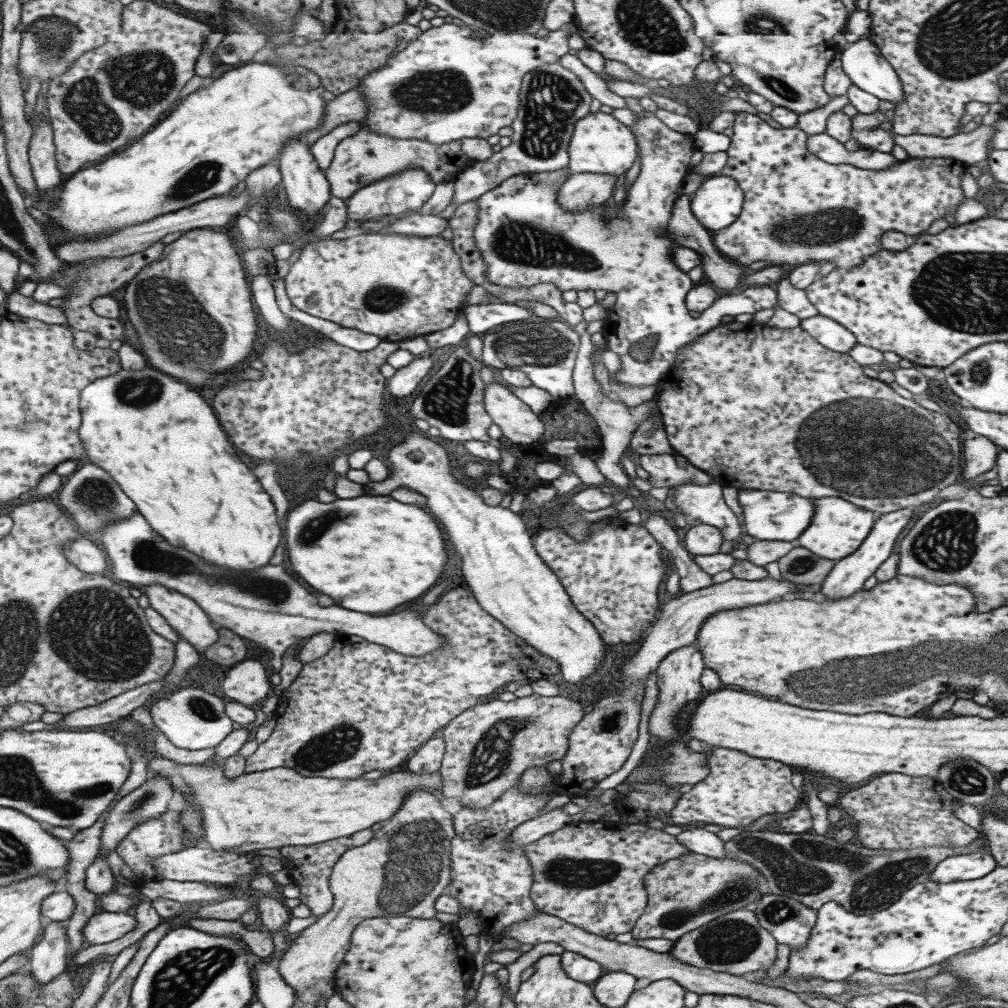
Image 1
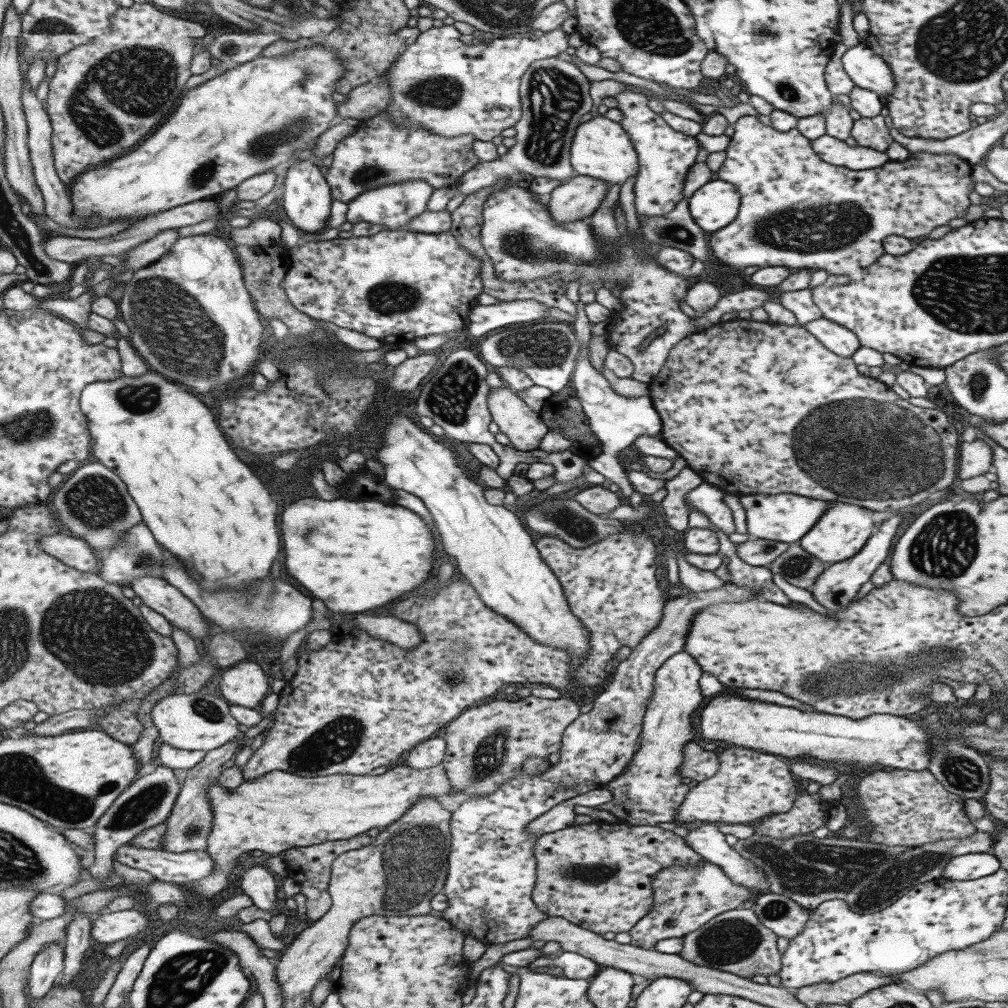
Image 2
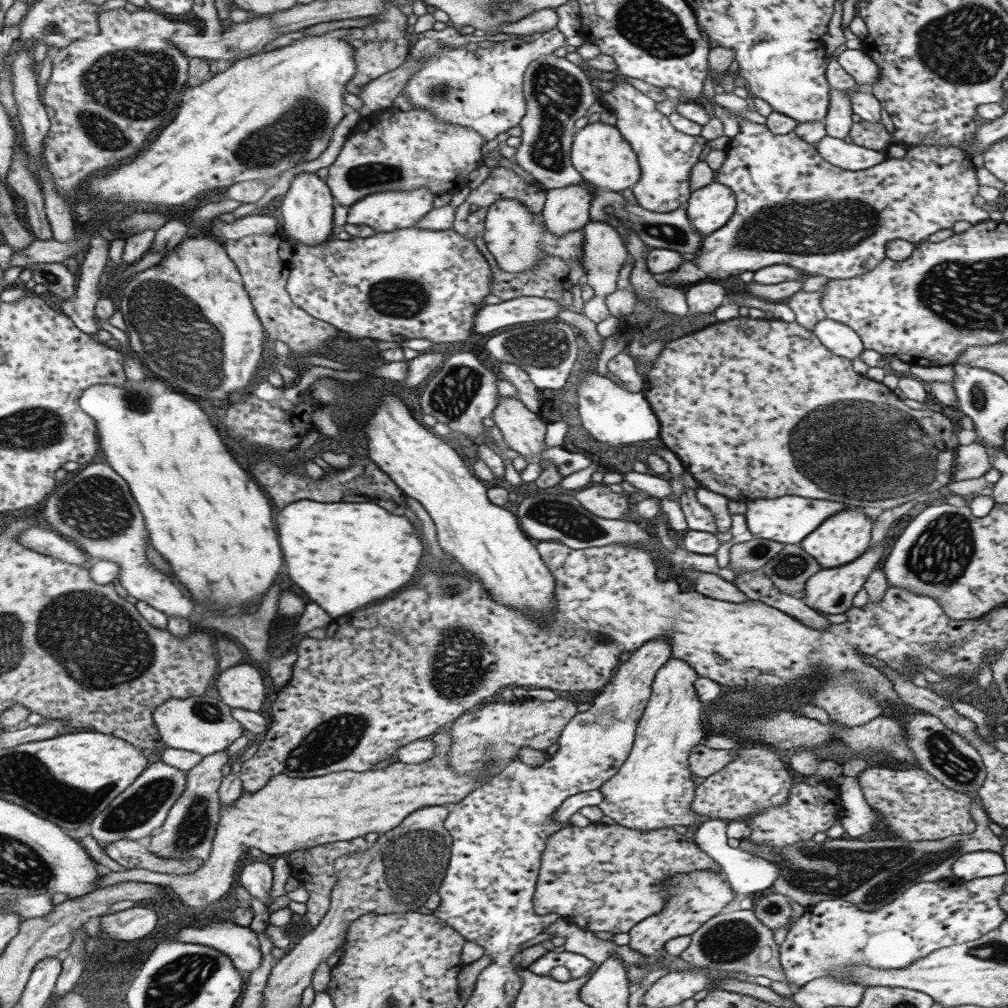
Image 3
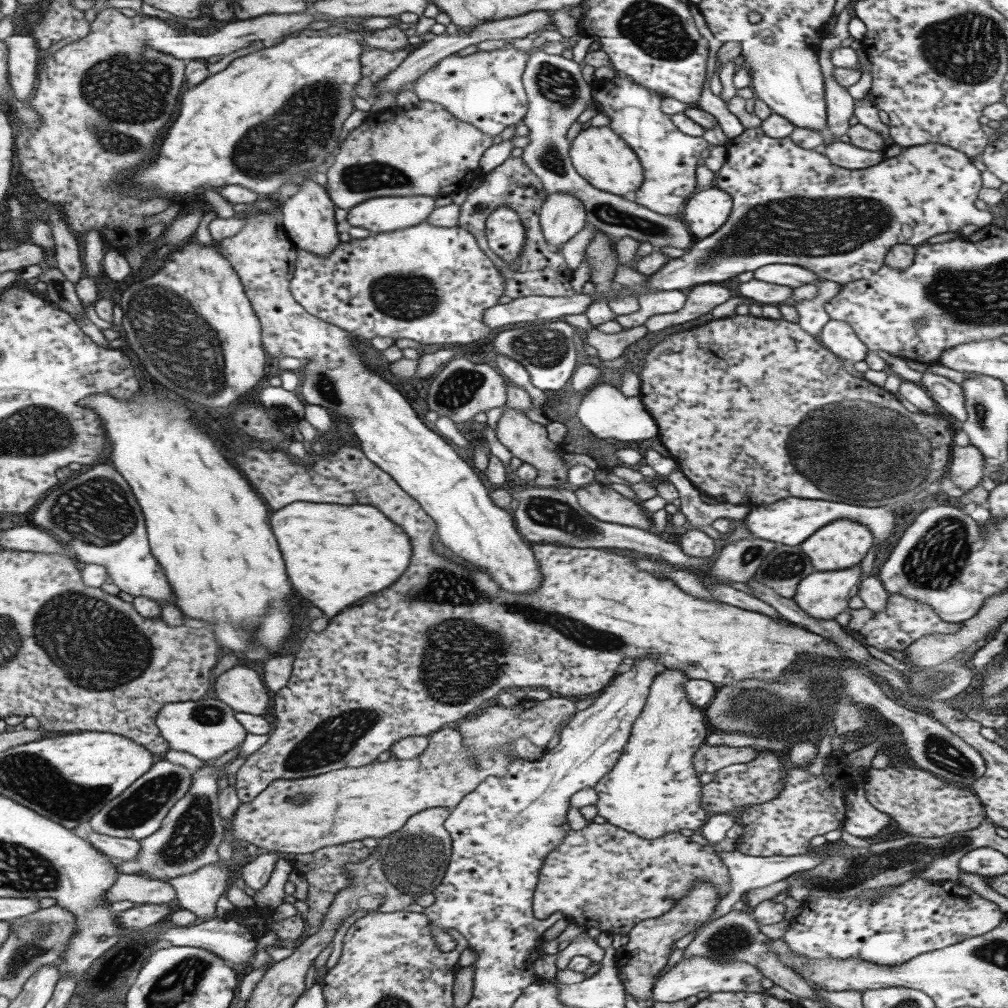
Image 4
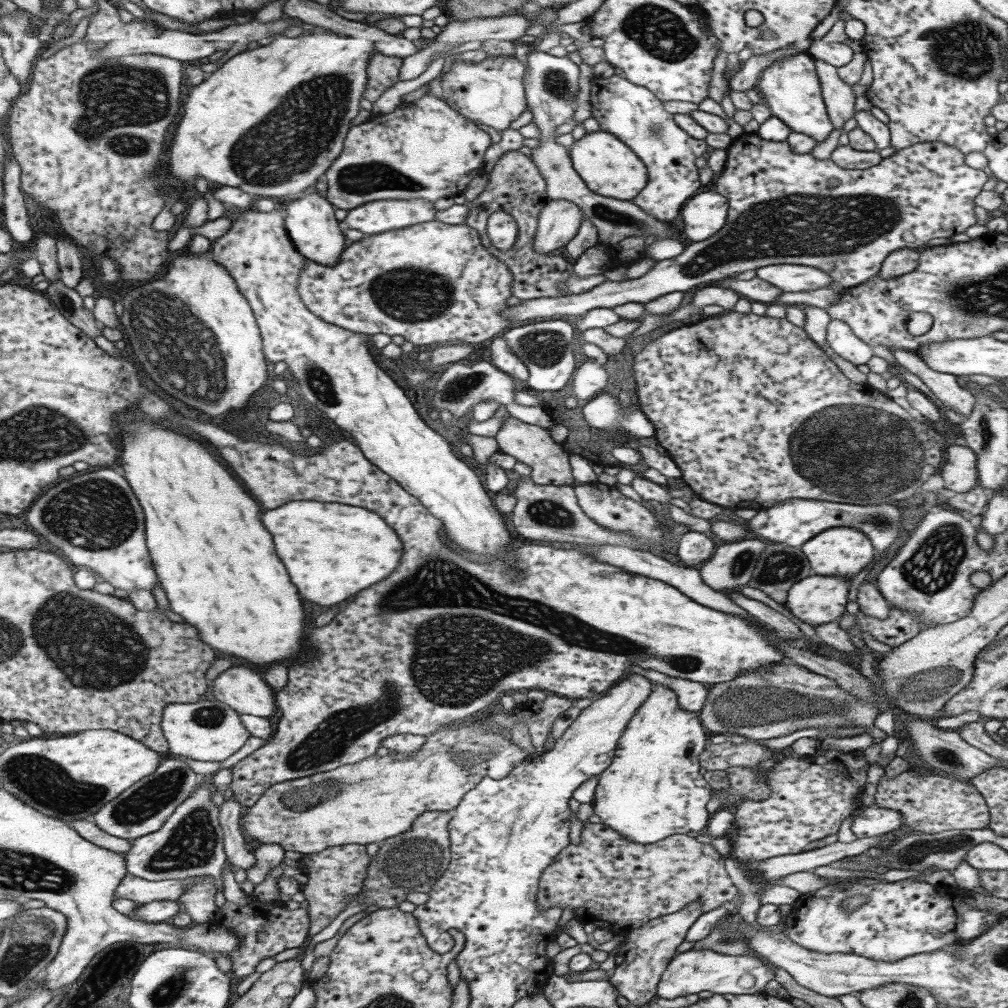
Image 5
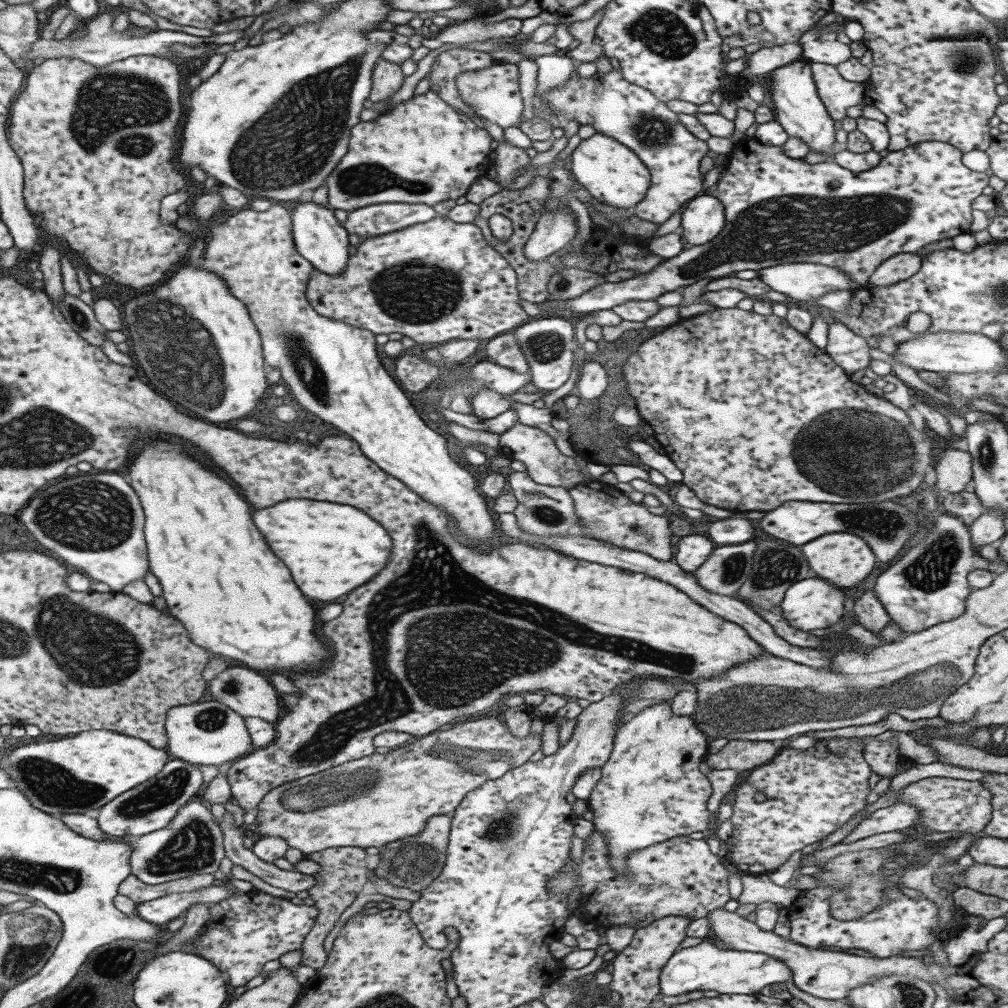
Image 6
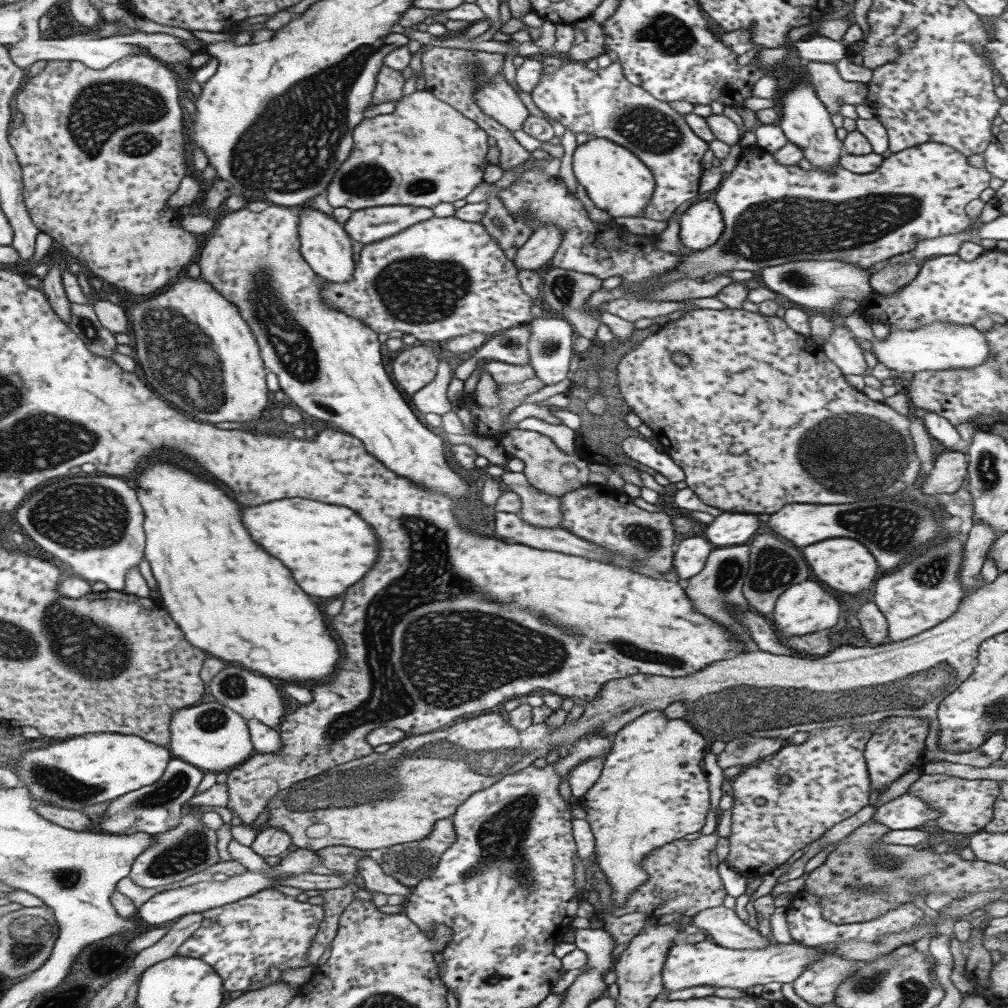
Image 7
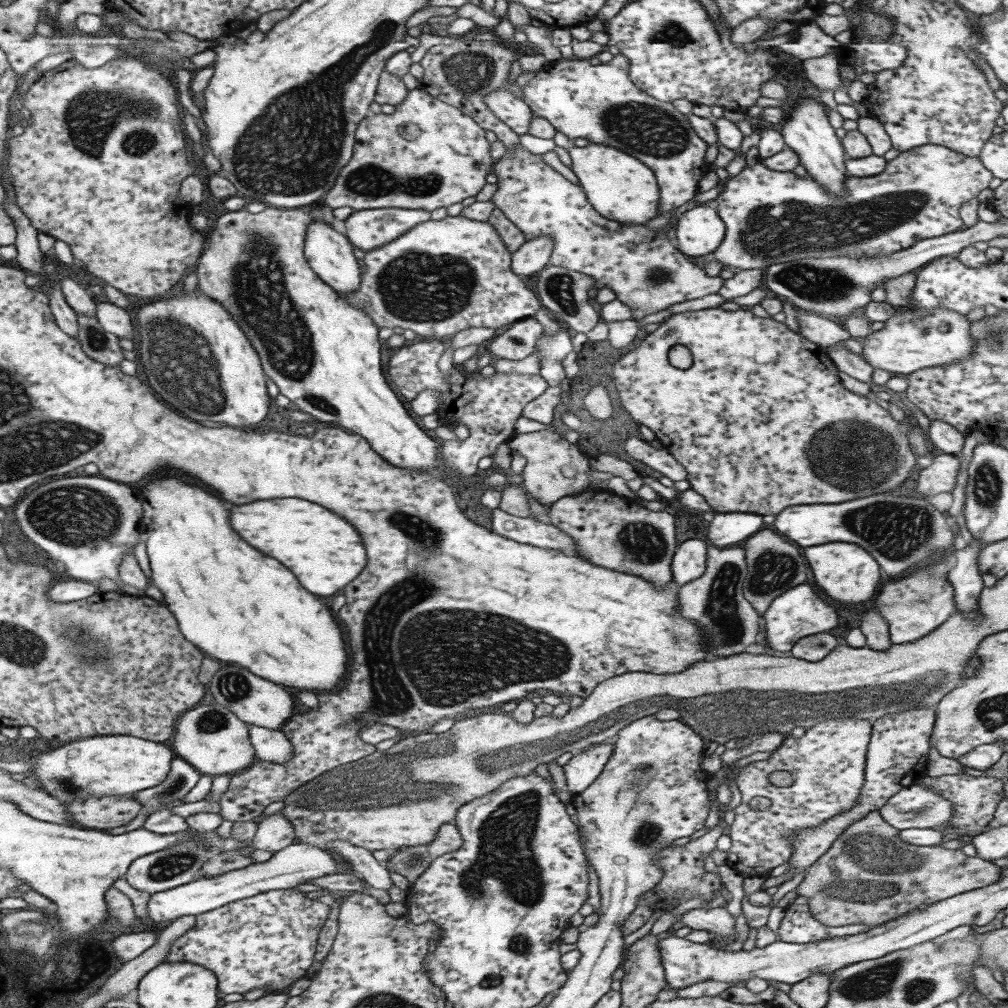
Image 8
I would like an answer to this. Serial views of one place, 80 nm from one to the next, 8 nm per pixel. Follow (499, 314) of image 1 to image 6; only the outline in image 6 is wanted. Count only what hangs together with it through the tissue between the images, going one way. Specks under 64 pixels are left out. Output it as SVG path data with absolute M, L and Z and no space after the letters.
M750 135L750 139L745 139L743 137L735 143L727 153L723 172L721 172L721 176L719 176L719 180L716 182L715 190L713 190L713 192L715 192L715 198L720 200L723 205L725 221L723 228L715 238L708 240L706 242L707 244L701 244L701 246L693 246L692 248L687 248L687 250L681 250L679 255L665 259L659 264L656 264L650 271L635 275L633 278L616 283L605 281L604 283L590 288L582 295L567 300L553 300L547 298L547 301L538 303L539 310L540 312L547 312L547 310L565 310L565 312L574 312L583 315L595 312L596 310L607 310L612 306L617 306L622 302L631 300L646 302L650 305L660 294L675 290L680 291L680 289L689 284L695 284L698 280L701 280L701 278L710 278L711 280L732 276L736 272L741 272L741 270L756 271L760 268L769 268L769 266L785 264L787 262L810 262L811 264L822 264L823 266L830 266L831 268L835 267L843 274L846 274L848 280L850 280L852 284L864 286L868 283L869 276L873 274L878 264L881 264L886 258L901 253L919 253L921 248L925 247L925 245L929 245L930 242L943 240L944 238L953 238L955 235L968 232L972 220L972 200L977 198L977 196L981 194L981 190L987 186L989 173L973 172L973 170L969 170L969 168L962 163L961 155L962 152L950 144L937 141L923 141L898 151L888 151L887 155L881 157L880 161L873 166L873 168L854 173L846 168L841 168L831 159L815 164L808 164L803 161L803 159L794 159L785 156L780 146L762 145L758 140L754 139L753 135Z

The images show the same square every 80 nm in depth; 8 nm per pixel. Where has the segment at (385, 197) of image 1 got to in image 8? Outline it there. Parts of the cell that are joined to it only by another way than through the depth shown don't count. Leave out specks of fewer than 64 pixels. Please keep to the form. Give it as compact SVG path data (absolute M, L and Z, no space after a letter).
M372 208L353 211L338 227L352 247L363 253L383 247L416 224L429 220L423 209Z

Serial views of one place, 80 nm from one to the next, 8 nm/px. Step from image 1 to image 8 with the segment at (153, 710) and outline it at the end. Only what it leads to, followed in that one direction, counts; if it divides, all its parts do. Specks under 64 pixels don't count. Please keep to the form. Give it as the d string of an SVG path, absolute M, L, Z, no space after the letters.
M220 704L199 705L182 712L176 720L174 732L172 752L201 775L231 776L247 768L255 760L254 748L248 737L248 726Z

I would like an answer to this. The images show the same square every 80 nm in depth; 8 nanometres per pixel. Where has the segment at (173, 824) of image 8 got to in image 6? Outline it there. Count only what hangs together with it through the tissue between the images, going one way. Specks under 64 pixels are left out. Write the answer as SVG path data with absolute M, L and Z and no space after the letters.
M169 758L155 776L122 792L98 808L94 813L97 826L111 838L130 839L161 830L175 816L179 807L200 793L203 784L201 771L195 765Z

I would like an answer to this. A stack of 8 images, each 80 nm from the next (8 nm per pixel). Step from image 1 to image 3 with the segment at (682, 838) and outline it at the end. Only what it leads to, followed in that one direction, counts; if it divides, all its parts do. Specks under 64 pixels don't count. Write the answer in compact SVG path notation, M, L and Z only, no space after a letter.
M706 820L695 830L692 841L705 853L713 859L722 870L724 880L729 884L734 892L734 898L738 900L748 893L754 893L758 890L770 889L772 882L778 875L780 866L773 864L768 860L751 856L749 853L739 849L729 847L726 843L725 826L727 820Z

